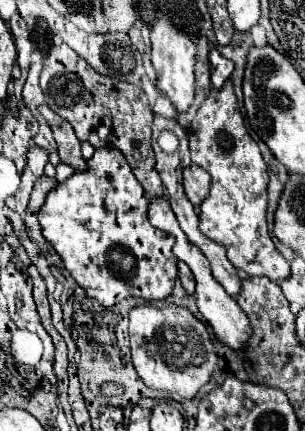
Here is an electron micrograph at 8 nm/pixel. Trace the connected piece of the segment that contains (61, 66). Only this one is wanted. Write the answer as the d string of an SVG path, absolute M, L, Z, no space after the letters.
M66 43L54 47L44 61L40 87L46 95L46 105L74 127L80 141L90 141L94 149L104 147L106 143L118 147L126 155L126 161L142 183L146 195L150 195L150 199L164 199L164 187L156 173L156 157L150 145L152 109L140 87L96 73Z

